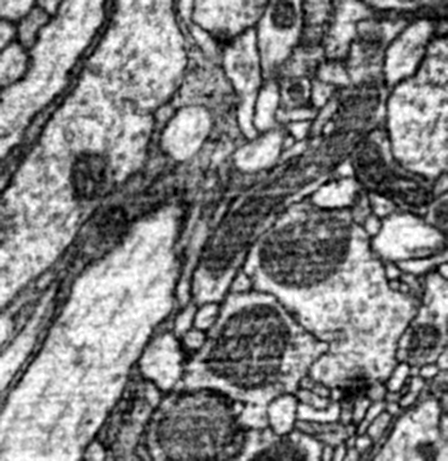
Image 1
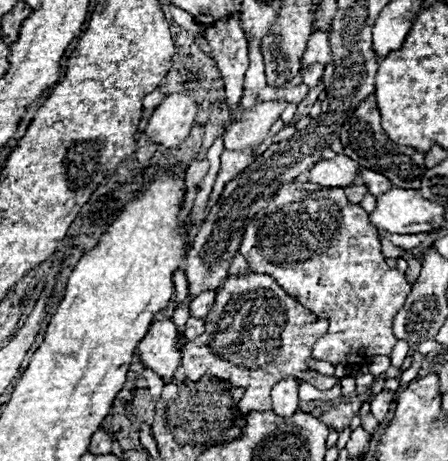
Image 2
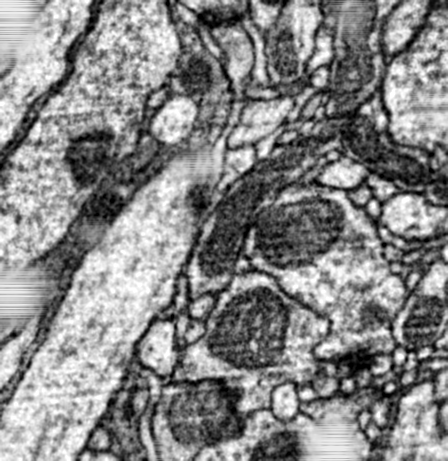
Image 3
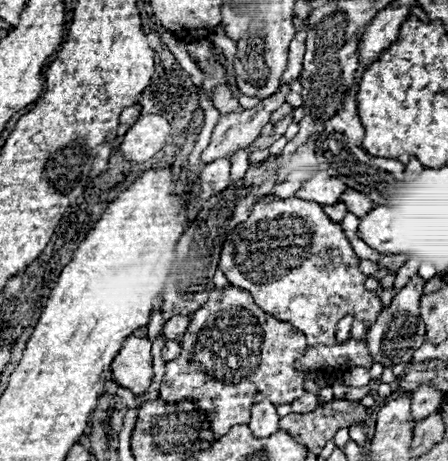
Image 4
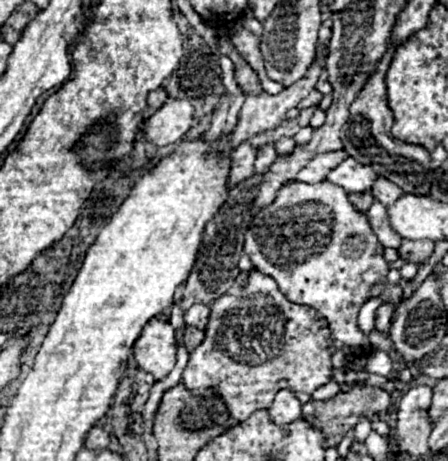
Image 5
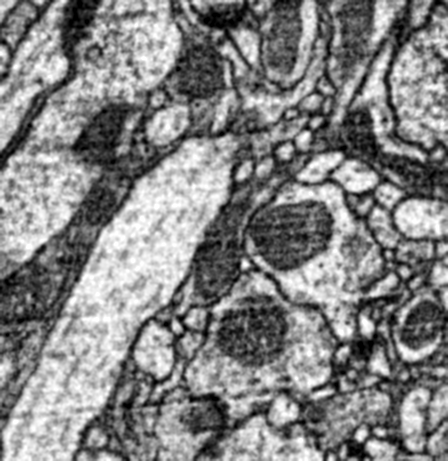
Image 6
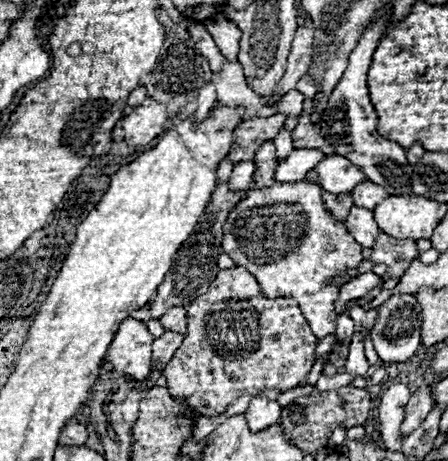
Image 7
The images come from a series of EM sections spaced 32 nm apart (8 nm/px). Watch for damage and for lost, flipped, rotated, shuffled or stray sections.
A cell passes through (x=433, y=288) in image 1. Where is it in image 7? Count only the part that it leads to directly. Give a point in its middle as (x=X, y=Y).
(x=396, y=335)

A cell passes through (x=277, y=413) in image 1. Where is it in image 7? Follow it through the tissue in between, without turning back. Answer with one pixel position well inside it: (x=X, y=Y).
(x=262, y=412)

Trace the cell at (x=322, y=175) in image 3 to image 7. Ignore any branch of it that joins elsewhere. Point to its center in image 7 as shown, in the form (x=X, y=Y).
(x=338, y=176)

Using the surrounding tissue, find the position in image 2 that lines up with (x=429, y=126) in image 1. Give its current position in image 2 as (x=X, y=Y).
(x=418, y=99)

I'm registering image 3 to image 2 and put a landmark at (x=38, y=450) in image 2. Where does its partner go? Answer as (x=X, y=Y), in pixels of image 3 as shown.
(x=37, y=447)

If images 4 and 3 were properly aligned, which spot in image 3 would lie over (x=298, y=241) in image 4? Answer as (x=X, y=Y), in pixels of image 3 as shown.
(x=323, y=227)

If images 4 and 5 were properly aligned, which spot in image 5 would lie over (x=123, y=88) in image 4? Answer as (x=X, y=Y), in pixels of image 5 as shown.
(x=150, y=71)

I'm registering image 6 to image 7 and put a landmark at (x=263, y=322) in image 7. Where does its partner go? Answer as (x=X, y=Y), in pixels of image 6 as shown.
(x=284, y=325)

